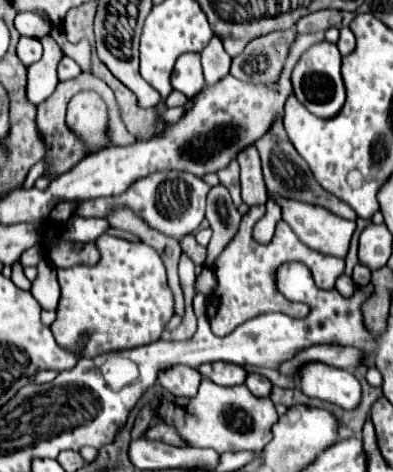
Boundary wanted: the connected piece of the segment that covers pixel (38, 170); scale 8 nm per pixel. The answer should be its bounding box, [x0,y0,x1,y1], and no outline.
[24,159,46,189]

